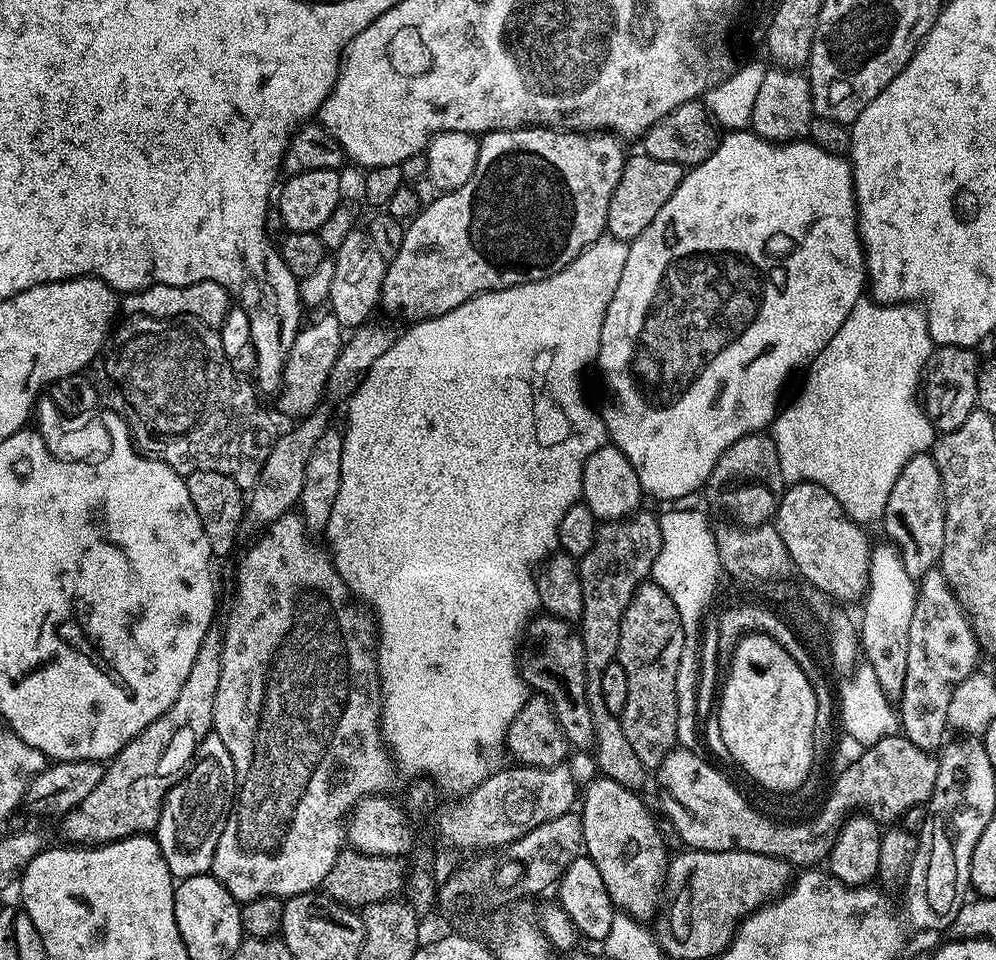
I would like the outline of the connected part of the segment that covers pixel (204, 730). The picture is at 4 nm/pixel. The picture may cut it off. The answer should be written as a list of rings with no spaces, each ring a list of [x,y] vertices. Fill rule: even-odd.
[[[210,634],[202,642],[198,650],[198,658],[194,658],[194,666],[190,666],[190,674],[186,682],[182,682],[182,690],[178,690],[178,698],[174,698],[174,706],[159,716],[146,730],[142,730],[127,744],[117,756],[113,756],[104,769],[102,782],[87,798],[82,798],[78,806],[74,806],[62,817],[64,836],[72,846],[99,846],[113,844],[115,840],[125,840],[127,836],[155,833],[160,821],[160,811],[164,805],[164,796],[175,786],[182,773],[191,765],[196,748],[203,736],[212,732],[212,715],[214,714],[214,694],[218,690],[218,674],[220,673],[220,641],[221,637]]]

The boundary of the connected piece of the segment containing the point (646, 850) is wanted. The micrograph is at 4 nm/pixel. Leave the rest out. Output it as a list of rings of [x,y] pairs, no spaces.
[[[597,778],[583,789],[578,815],[584,827],[584,852],[598,866],[606,894],[610,894],[617,909],[648,922],[660,906],[670,852],[664,849],[664,840],[647,806],[636,796],[633,789],[618,786],[618,782]]]

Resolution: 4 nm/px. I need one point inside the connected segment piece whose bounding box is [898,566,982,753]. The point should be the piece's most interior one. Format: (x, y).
(944, 653)

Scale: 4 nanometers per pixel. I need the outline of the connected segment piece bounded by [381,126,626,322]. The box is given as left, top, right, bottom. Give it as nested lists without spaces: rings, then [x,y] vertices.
[[[529,126],[527,128],[508,128],[504,132],[489,132],[480,140],[480,153],[478,162],[474,166],[474,174],[466,178],[462,186],[453,192],[437,195],[433,204],[421,207],[420,213],[405,227],[402,250],[387,265],[384,285],[381,288],[383,307],[404,308],[408,316],[413,316],[413,321],[430,320],[433,316],[441,316],[474,296],[481,296],[483,292],[501,292],[512,288],[516,284],[533,284],[539,280],[550,278],[558,274],[582,250],[586,250],[601,236],[605,235],[608,223],[606,214],[610,210],[610,194],[614,194],[614,186],[618,186],[618,178],[622,178],[626,151],[619,139],[612,134],[600,134],[597,140],[591,140],[591,135],[580,130],[557,130],[543,126]]]

